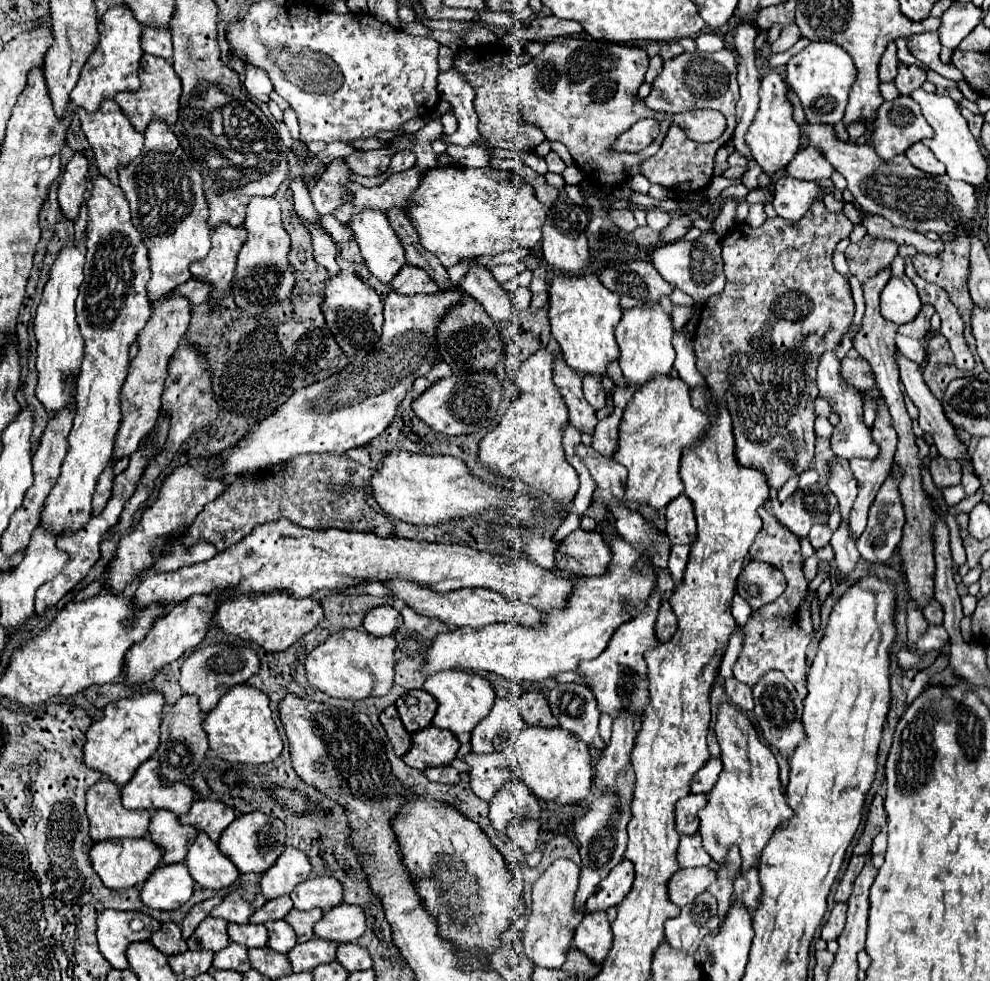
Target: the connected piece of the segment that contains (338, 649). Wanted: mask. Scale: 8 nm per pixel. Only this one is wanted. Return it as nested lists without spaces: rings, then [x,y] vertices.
[[[341,630],[313,648],[307,656],[307,680],[321,692],[341,700],[385,696],[393,686],[395,668],[393,636],[371,636],[365,630]]]

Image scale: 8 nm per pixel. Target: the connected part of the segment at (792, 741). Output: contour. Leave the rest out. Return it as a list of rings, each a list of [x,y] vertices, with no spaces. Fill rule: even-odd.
[[[779,670],[763,674],[763,678],[753,686],[753,698],[755,698],[755,718],[759,720],[765,740],[773,748],[777,748],[785,758],[789,758],[797,748],[797,744],[803,740],[803,726],[801,726],[803,700],[797,696],[793,684]]]

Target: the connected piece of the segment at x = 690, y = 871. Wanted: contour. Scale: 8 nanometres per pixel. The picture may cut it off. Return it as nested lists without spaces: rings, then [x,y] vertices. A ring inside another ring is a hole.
[[[707,866],[677,870],[667,882],[667,894],[673,904],[687,906],[695,900],[697,894],[705,892],[709,884],[715,882],[715,872]]]

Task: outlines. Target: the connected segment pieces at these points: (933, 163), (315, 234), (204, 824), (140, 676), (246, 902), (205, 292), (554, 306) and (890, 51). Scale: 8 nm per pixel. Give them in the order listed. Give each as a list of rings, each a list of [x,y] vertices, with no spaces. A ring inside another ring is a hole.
[[[915,142],[915,144],[905,152],[905,156],[909,158],[909,162],[911,162],[915,168],[919,168],[919,170],[923,170],[923,172],[927,172],[927,174],[935,174],[935,176],[945,174],[945,166],[943,166],[939,160],[935,160],[935,156],[931,154],[931,150],[929,150],[927,146],[923,146],[921,142]]]
[[[297,216],[297,220],[301,222],[301,226],[305,226],[311,232],[311,246],[313,246],[315,262],[321,264],[331,276],[335,276],[337,270],[339,270],[339,266],[335,262],[335,258],[337,258],[337,244],[331,238],[331,234],[323,232],[321,228],[317,228],[315,224],[311,224],[309,220],[305,220],[301,216]]]
[[[197,800],[193,804],[193,808],[179,816],[181,824],[193,824],[197,830],[203,830],[209,834],[209,838],[213,842],[219,840],[221,832],[237,818],[235,810],[225,806],[223,802],[215,802],[215,800]]]
[[[199,594],[199,598],[187,598],[187,602],[181,602],[179,606],[171,608],[169,614],[165,618],[159,618],[151,632],[145,636],[145,640],[137,642],[129,652],[127,652],[127,682],[145,682],[151,680],[165,664],[171,664],[173,660],[181,658],[183,652],[187,652],[189,648],[195,648],[197,644],[203,642],[205,634],[211,628],[211,622],[217,614],[217,594],[207,594],[207,598],[203,598]]]
[[[243,882],[239,888],[229,892],[219,906],[211,910],[211,916],[223,918],[227,922],[237,922],[237,924],[247,924],[251,914],[259,910],[265,904],[265,896],[259,888],[259,884],[253,882]]]
[[[191,278],[191,280],[187,280],[183,286],[177,286],[175,292],[181,294],[181,296],[185,296],[185,298],[189,300],[189,304],[195,306],[195,304],[207,302],[207,298],[209,298],[209,294],[211,294],[211,286],[207,286],[207,284],[201,282],[201,280]]]
[[[597,274],[583,276],[555,276],[549,290],[549,320],[551,334],[559,342],[567,366],[581,374],[593,374],[603,378],[607,366],[619,358],[619,346],[613,336],[613,328],[621,320],[623,308],[619,306],[619,294],[613,294],[601,286]]]
[[[889,42],[887,50],[883,52],[883,58],[879,62],[879,80],[881,82],[891,82],[897,74],[897,68],[899,68],[897,48],[895,48],[895,42]]]

